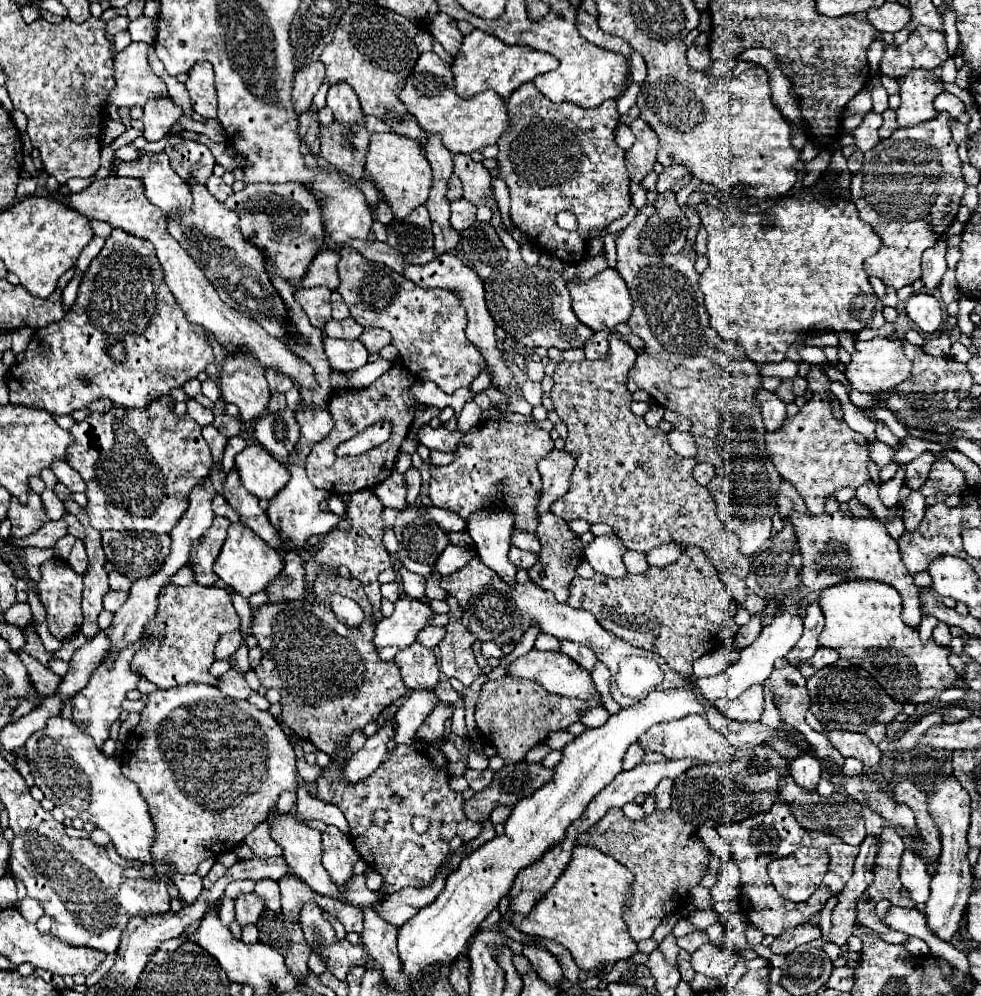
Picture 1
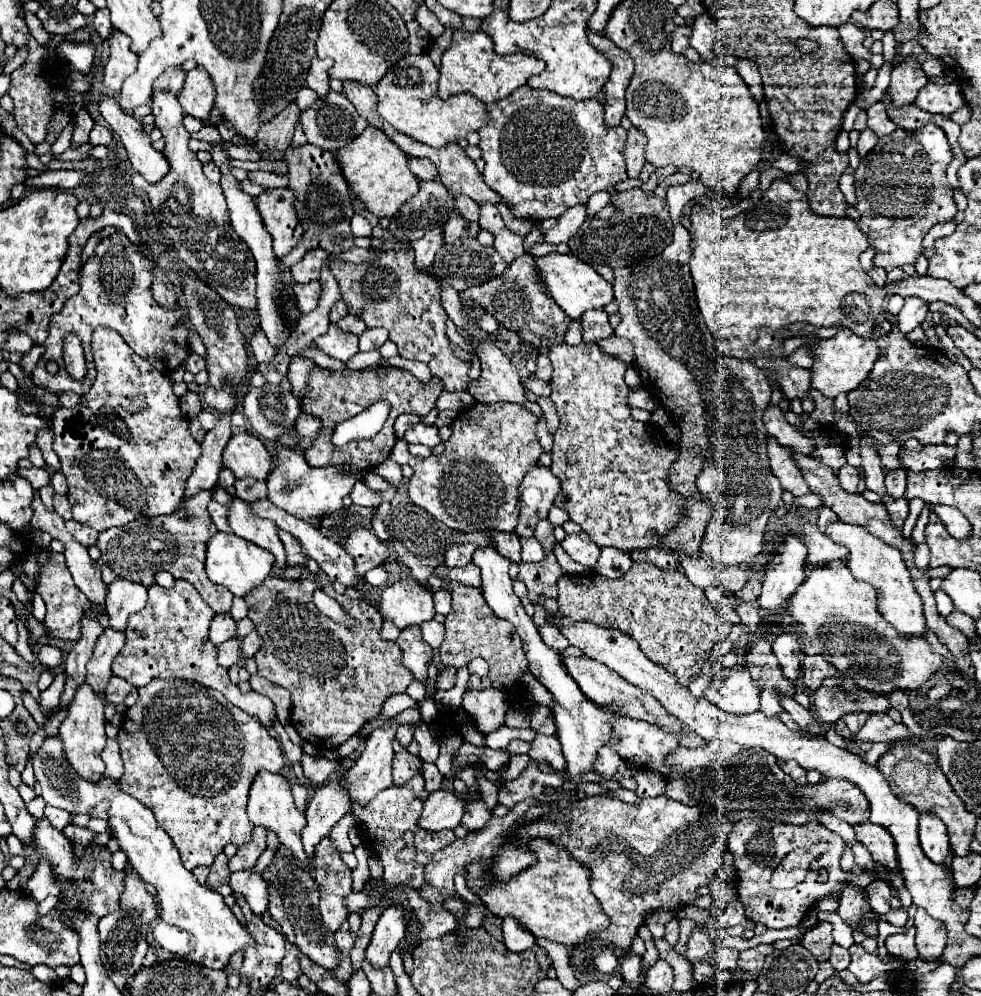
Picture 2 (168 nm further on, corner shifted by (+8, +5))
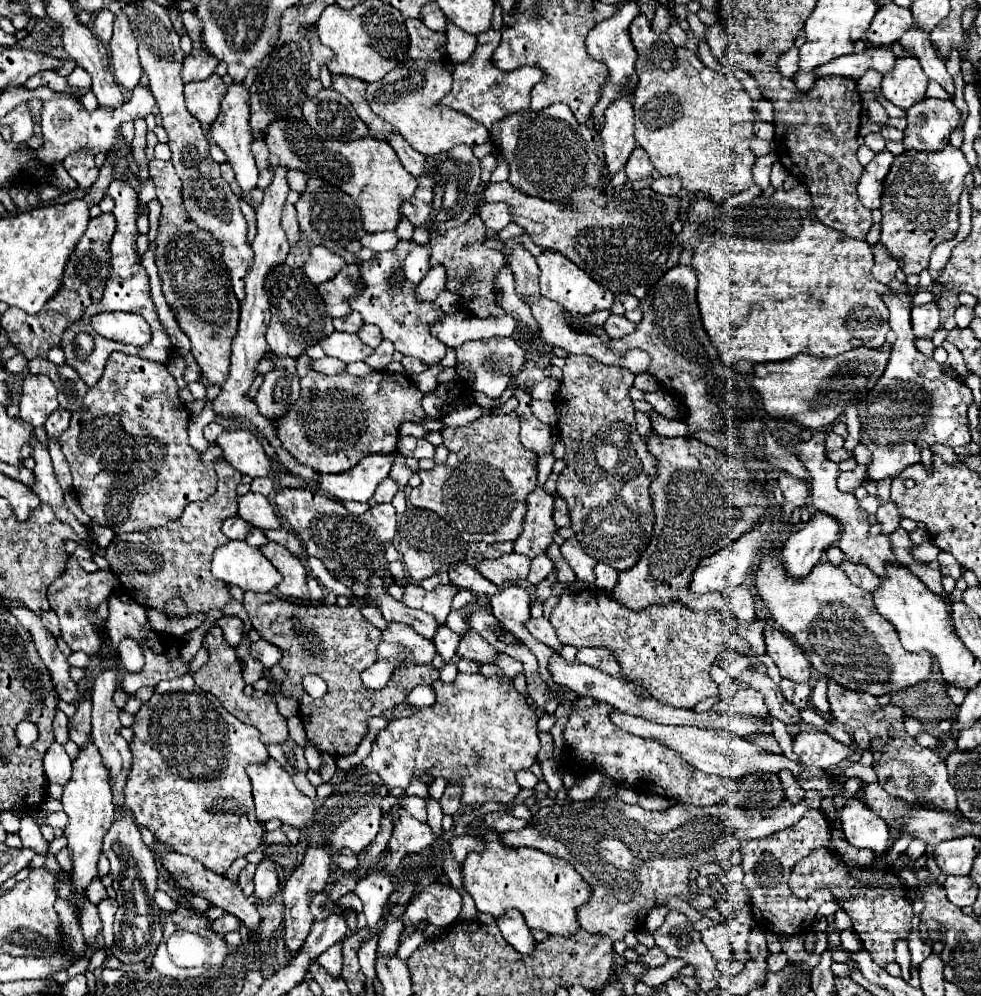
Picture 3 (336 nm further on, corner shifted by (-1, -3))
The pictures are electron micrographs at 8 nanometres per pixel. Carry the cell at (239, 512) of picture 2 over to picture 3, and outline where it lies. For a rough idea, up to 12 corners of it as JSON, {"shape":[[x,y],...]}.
{"shape":[[276,542],[262,554],[282,574],[278,594],[308,600],[306,568]]}

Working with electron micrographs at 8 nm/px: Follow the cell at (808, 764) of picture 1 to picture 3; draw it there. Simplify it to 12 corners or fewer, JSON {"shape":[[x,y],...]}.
{"shape":[[780,774],[784,798],[798,804],[804,790],[792,774]]}

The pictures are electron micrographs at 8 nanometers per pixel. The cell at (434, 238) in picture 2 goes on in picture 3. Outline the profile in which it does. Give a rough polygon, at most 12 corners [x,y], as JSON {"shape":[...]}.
{"shape":[[432,268],[416,288],[420,302],[436,300],[446,288],[446,270]]}

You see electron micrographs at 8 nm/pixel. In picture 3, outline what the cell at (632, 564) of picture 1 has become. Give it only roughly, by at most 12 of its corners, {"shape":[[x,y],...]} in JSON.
{"shape":[[598,562],[594,566],[596,586],[612,590],[618,572]]}

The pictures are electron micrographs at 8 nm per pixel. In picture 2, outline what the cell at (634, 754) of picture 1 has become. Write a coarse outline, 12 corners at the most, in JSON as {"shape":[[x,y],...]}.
{"shape":[[603,746],[595,772],[611,778],[621,764],[619,754]]}

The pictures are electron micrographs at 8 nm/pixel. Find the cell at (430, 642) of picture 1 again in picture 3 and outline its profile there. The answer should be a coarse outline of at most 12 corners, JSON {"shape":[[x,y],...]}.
{"shape":[[440,626],[436,650],[446,662],[454,658],[460,636]]}

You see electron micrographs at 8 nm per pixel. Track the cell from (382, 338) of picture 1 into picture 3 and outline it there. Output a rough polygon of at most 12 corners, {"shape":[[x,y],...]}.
{"shape":[[382,340],[364,362],[372,370],[386,370],[392,362],[394,346]]}

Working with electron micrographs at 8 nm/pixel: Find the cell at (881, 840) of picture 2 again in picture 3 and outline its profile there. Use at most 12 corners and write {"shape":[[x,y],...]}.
{"shape":[[856,798],[842,814],[844,836],[856,848],[882,854],[886,822]]}

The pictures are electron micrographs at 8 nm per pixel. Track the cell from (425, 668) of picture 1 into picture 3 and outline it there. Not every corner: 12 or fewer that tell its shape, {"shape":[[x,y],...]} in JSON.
{"shape":[[410,626],[382,630],[368,688],[387,685],[397,667],[430,664],[436,648]]}

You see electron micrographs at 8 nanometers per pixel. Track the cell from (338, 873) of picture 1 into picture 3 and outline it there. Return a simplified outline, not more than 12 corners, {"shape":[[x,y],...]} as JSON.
{"shape":[[340,942],[328,948],[318,964],[332,976],[340,978],[342,958]]}

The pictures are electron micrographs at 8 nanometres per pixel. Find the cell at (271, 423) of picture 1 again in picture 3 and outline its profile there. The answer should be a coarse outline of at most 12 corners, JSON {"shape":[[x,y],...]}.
{"shape":[[266,356],[264,374],[254,400],[260,414],[282,418],[300,398],[296,360]]}

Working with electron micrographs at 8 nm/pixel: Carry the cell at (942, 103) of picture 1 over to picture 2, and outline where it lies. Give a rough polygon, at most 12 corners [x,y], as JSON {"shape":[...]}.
{"shape":[[929,82],[919,90],[917,108],[953,114],[965,100],[959,84]]}

